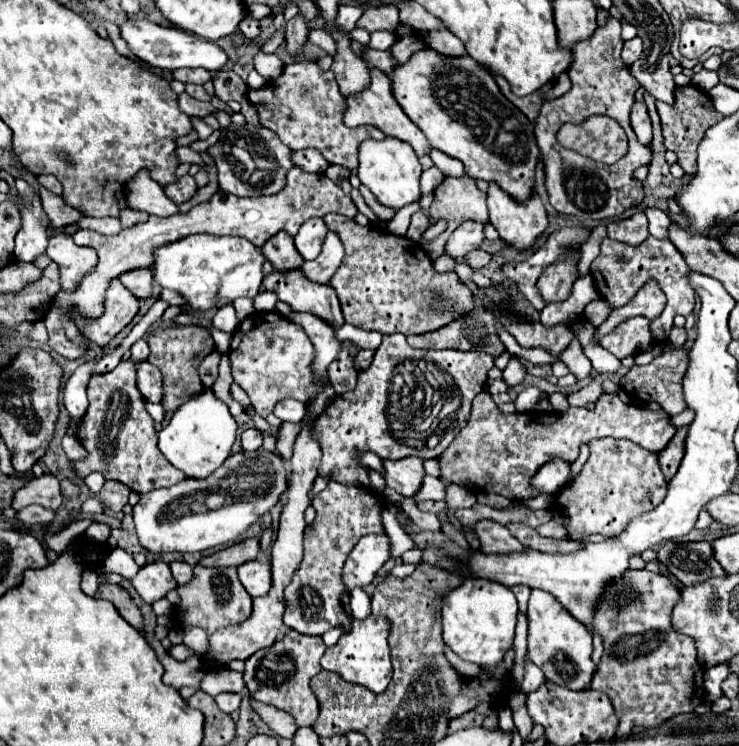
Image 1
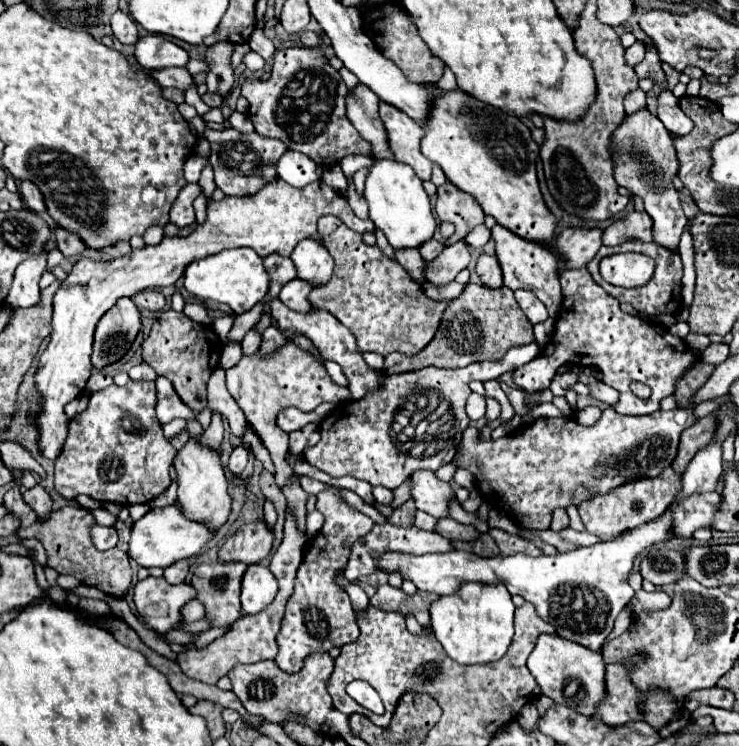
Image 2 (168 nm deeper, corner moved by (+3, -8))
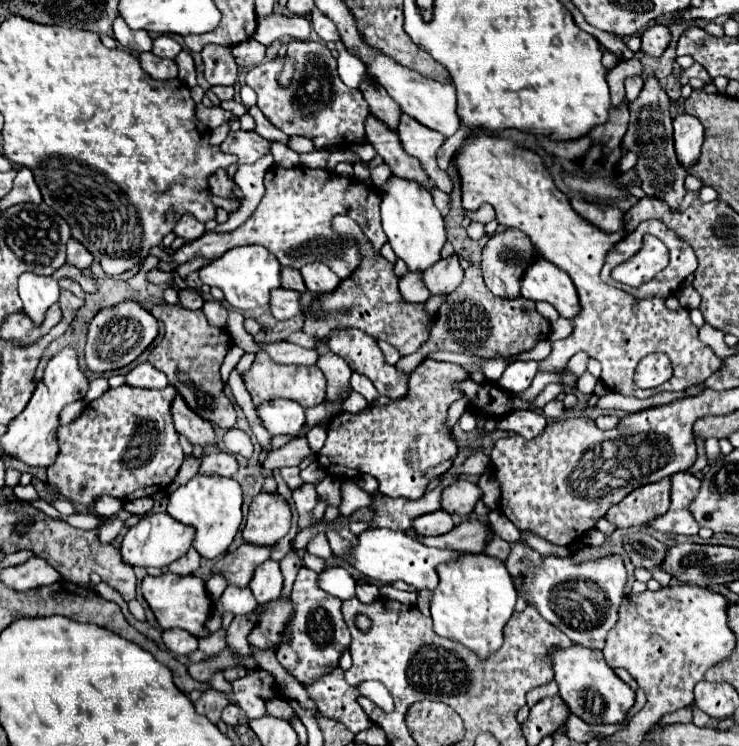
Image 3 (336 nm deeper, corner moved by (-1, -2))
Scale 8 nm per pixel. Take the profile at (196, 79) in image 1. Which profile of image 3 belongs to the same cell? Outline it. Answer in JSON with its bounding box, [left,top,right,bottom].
[139,52,177,82]

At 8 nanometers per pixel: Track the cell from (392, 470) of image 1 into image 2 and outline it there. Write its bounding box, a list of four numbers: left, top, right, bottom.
[411,470,455,518]

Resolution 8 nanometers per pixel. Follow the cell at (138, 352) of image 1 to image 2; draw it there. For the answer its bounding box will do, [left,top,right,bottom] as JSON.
[129,362,157,380]

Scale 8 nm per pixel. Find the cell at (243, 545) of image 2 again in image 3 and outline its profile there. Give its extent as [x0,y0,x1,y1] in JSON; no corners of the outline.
[243,492,291,546]

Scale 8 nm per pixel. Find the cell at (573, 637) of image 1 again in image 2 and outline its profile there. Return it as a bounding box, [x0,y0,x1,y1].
[527,634,605,716]

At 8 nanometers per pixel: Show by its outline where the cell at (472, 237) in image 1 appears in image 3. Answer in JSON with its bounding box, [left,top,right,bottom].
[423,254,463,294]

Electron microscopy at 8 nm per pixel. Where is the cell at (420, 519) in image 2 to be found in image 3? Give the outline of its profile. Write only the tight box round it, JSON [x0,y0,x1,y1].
[349,480,449,534]

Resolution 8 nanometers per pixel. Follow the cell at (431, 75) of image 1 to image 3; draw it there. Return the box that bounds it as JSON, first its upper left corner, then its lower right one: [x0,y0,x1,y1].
[453,128,721,398]

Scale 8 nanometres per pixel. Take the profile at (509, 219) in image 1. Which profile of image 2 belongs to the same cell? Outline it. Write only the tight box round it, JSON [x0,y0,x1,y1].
[491,224,563,318]

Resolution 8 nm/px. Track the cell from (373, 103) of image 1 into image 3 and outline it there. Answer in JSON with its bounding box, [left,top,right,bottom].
[397,114,451,194]

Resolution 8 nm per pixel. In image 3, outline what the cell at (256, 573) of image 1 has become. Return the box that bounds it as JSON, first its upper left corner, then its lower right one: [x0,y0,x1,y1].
[249,560,283,604]

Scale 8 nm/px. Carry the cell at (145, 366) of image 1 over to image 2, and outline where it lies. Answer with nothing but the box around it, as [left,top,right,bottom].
[157,378,195,424]

